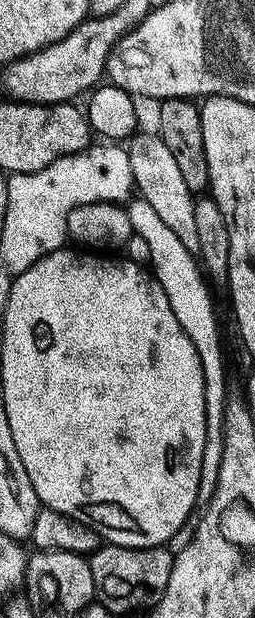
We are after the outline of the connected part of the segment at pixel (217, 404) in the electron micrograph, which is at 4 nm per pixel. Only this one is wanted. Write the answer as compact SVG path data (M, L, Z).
M141 198L133 199L126 209L135 232L135 239L141 240L148 247L148 256L152 259L152 275L162 286L162 290L166 290L166 298L178 317L178 323L182 325L182 330L186 330L186 338L194 342L198 358L202 358L202 374L206 378L206 455L202 457L200 504L206 506L214 498L218 490L218 476L222 474L222 460L226 454L226 406L230 395L228 368L224 365L224 340L220 337L220 320L216 317L216 304L212 301L212 292L208 289L209 281L206 279L201 261L182 246L181 239L162 222L157 211Z

